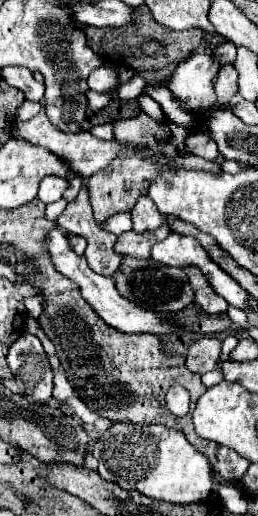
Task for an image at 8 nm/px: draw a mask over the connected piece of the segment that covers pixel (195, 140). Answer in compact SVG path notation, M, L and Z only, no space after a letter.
M192 130L188 140L186 140L186 144L188 144L188 148L196 156L206 158L207 160L215 160L219 154L216 143L204 132L194 132Z

